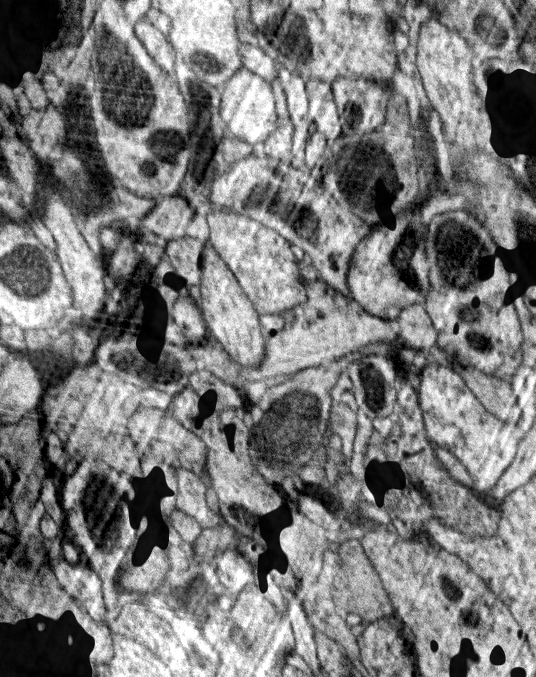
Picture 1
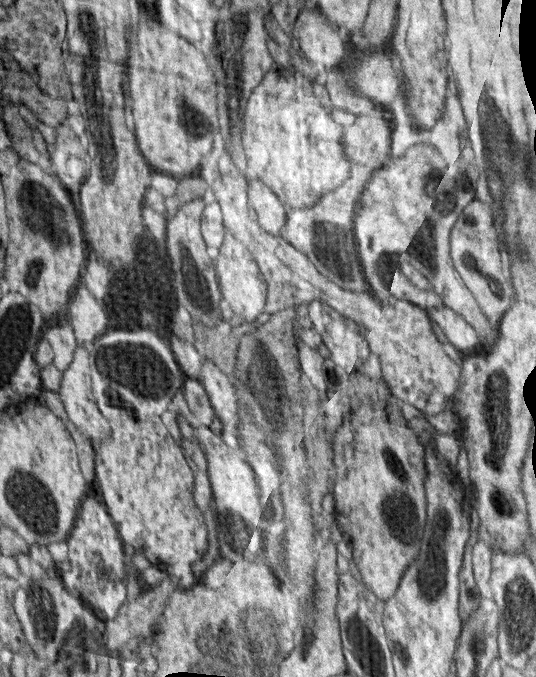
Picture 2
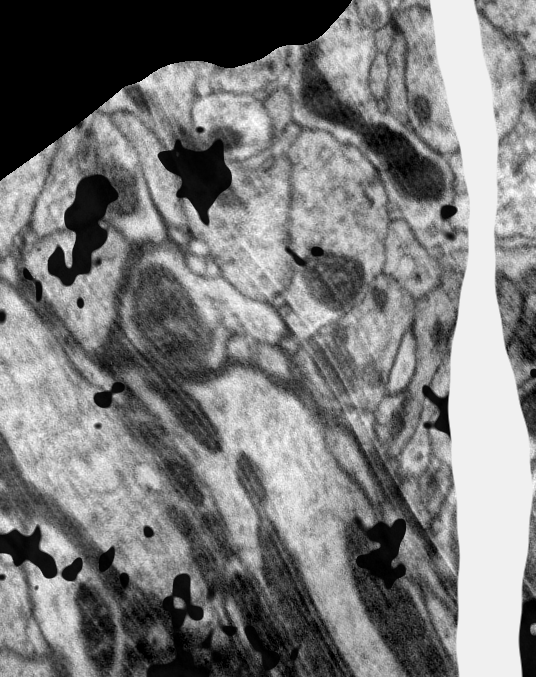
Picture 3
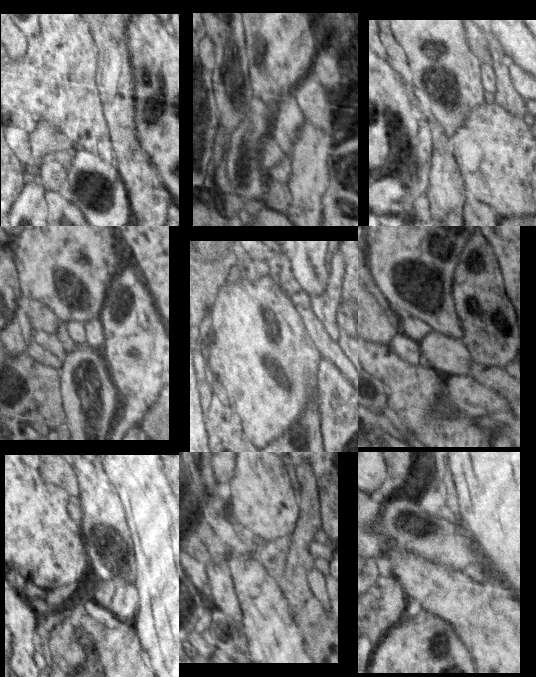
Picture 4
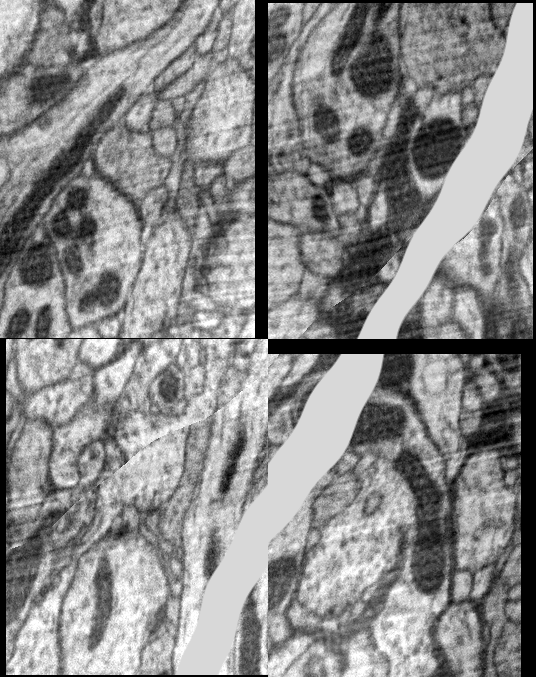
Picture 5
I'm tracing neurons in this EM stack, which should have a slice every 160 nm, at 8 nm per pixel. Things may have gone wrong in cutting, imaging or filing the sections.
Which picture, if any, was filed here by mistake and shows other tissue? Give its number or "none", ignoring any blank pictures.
3

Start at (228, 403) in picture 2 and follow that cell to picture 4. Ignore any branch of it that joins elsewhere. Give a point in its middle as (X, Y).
(224, 595)

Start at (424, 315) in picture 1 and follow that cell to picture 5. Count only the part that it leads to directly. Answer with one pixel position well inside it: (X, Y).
(102, 343)

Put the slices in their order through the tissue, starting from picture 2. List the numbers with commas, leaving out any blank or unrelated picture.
2, 4, 5, 1

